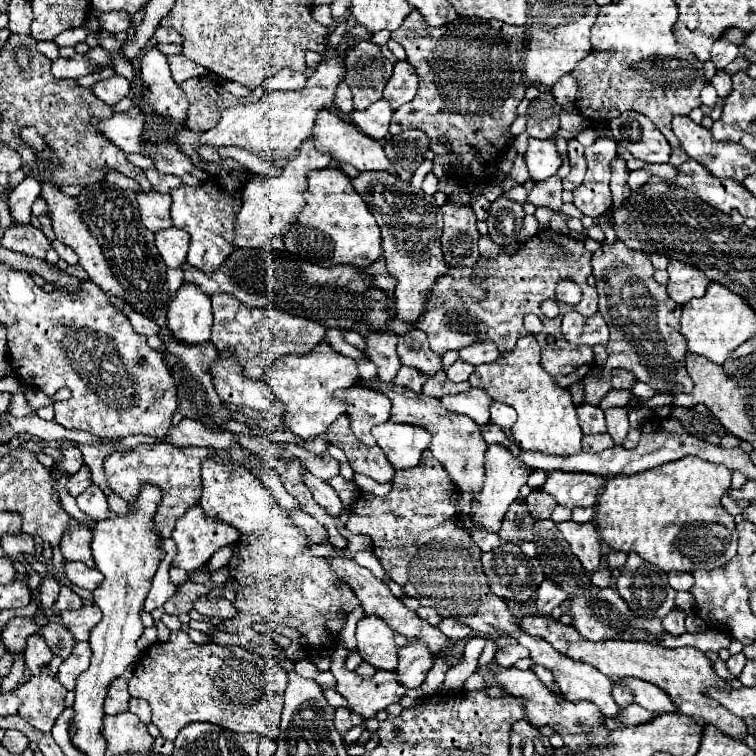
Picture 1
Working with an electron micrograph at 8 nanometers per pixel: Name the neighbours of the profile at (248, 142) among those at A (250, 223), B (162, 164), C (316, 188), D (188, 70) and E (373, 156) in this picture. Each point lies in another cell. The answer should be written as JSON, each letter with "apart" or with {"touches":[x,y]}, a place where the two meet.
{"A":{"touches":[297,148]},"B":{"touches":[187,156]},"C":"apart","D":"apart","E":{"touches":[316,117]}}

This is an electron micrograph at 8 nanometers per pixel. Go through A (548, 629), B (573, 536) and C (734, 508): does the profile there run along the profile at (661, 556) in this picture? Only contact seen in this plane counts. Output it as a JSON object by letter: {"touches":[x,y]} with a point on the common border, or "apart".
{"A":"apart","B":{"touches":[596,531]},"C":{"touches":[723,505]}}

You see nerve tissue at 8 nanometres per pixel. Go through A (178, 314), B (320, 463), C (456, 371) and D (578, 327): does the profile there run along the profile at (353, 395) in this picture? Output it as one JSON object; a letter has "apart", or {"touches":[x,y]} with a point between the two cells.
{"A":"apart","B":"apart","C":"apart","D":"apart"}

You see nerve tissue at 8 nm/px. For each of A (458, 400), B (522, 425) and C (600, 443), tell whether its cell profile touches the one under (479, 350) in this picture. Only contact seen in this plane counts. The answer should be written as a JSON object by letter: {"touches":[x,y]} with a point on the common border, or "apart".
{"A":"apart","B":{"touches":[488,362]},"C":"apart"}

